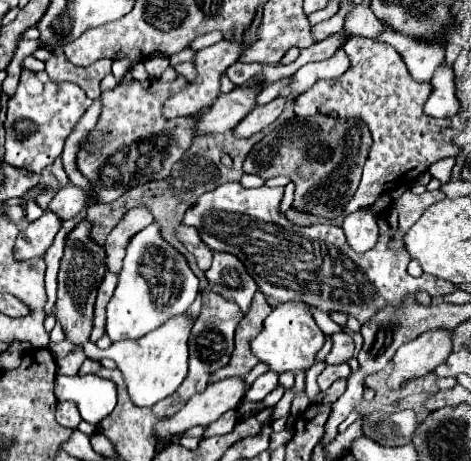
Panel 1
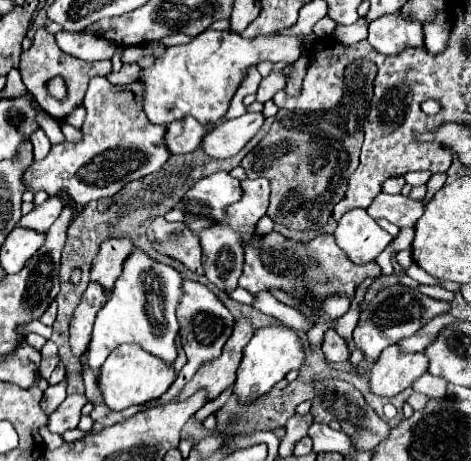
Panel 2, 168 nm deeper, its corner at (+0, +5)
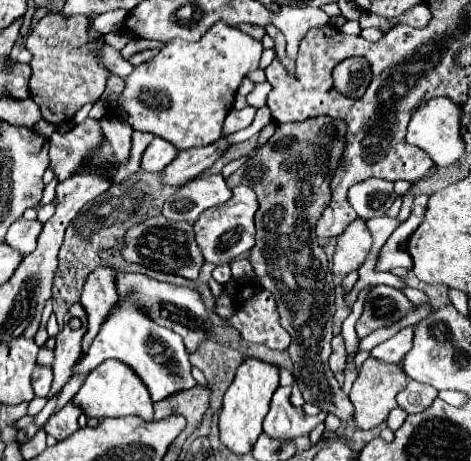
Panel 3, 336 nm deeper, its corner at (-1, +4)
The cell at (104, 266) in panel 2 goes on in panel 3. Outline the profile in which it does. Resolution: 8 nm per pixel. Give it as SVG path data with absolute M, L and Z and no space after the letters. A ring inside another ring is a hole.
M97 267L87 277L87 283L85 283L83 295L81 295L81 305L85 307L87 319L89 319L89 331L83 337L83 353L87 351L89 343L99 333L99 329L101 329L105 317L109 315L111 307L115 305L115 301L119 299L119 291L115 287L115 275L117 273L111 271L111 267Z

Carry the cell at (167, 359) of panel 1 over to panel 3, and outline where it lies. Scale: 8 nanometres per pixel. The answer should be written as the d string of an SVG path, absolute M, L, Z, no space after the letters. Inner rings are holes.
M107 359L103 365L93 369L77 395L73 397L77 405L83 407L83 413L89 417L105 419L105 417L125 417L125 415L139 415L145 421L153 419L153 403L147 387L143 387L143 381L139 381L139 375L131 371L125 363L119 363L117 359Z

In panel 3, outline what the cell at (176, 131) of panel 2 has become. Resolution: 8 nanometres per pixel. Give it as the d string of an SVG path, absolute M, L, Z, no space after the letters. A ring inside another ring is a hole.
M155 137L151 141L151 145L147 147L147 151L143 153L141 169L143 171L163 171L163 167L167 167L167 163L171 163L171 159L175 159L175 153L179 153L179 151L175 151L175 147L171 147L171 143Z

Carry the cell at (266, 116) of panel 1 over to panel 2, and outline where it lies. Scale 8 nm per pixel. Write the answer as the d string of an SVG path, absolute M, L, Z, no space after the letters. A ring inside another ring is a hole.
M246 112L240 118L222 120L218 128L210 130L202 138L200 148L210 158L216 158L216 160L230 158L230 156L238 154L246 146L246 142L258 132L262 122L264 122L264 118L262 118L260 112L258 114Z

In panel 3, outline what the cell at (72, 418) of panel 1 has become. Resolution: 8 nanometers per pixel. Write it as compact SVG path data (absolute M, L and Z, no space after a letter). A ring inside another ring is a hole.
M69 401L61 411L53 413L47 423L45 423L45 433L53 435L57 441L63 441L65 437L69 437L75 429L79 429L79 415L81 415L81 407L75 401Z

